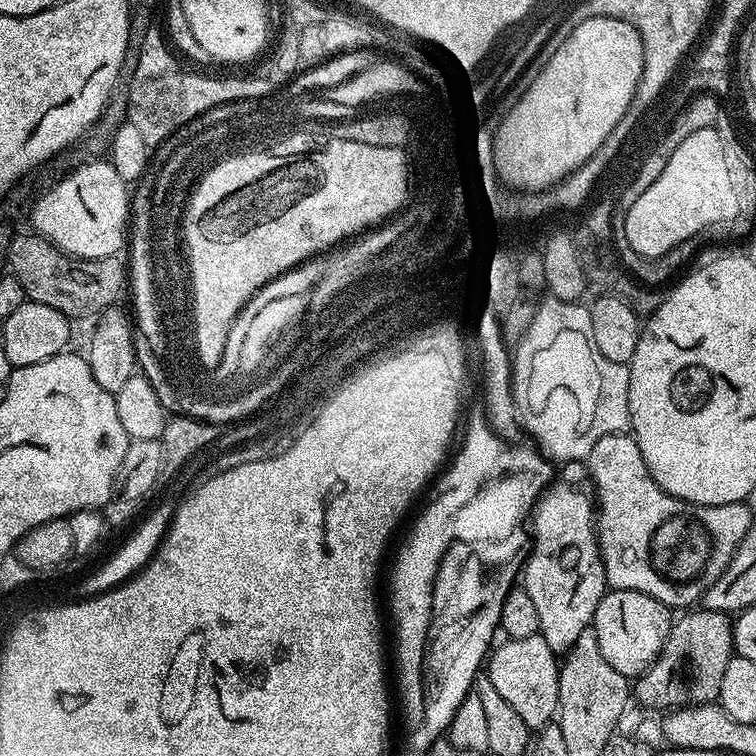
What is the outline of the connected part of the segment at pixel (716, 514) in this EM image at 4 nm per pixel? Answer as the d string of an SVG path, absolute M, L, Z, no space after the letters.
M615 432L606 434L606 438L598 438L586 463L597 507L596 541L600 543L600 557L604 559L609 589L641 592L662 602L670 610L688 610L699 605L704 592L718 582L722 570L730 566L737 546L746 538L746 530L750 530L754 522L753 509L744 502L702 506L666 494L666 490L654 482L642 458L642 450L638 450L638 442L628 432Z

